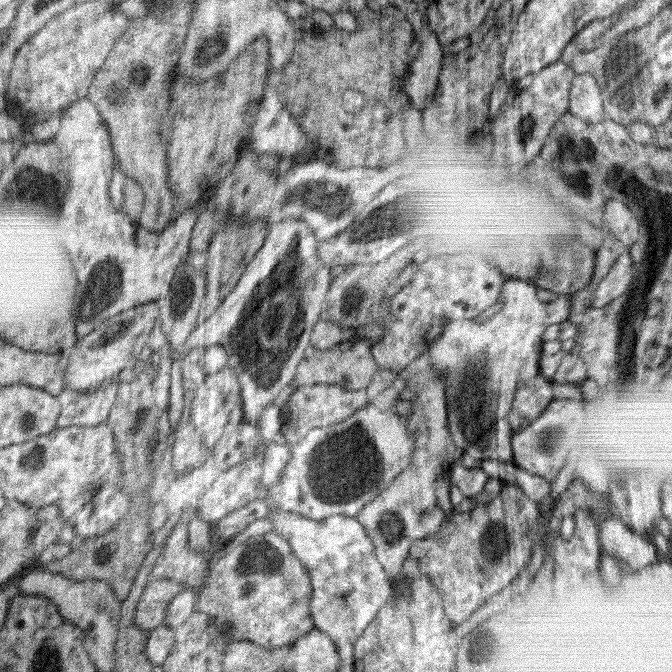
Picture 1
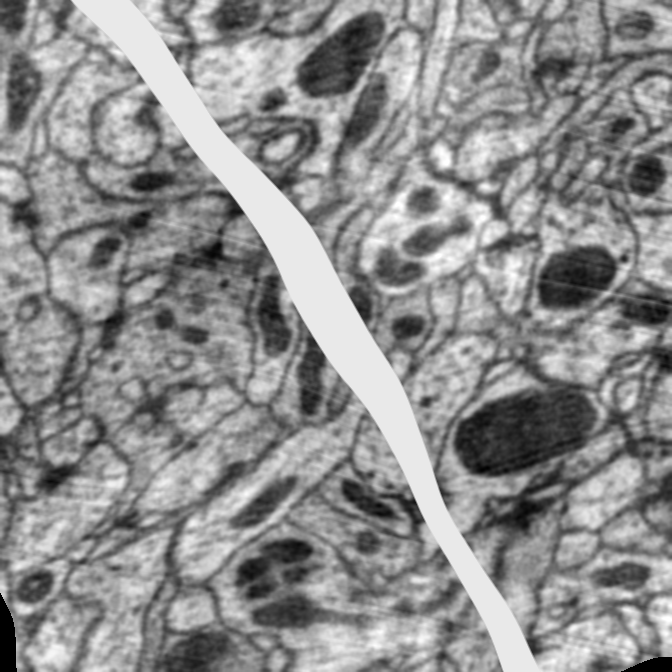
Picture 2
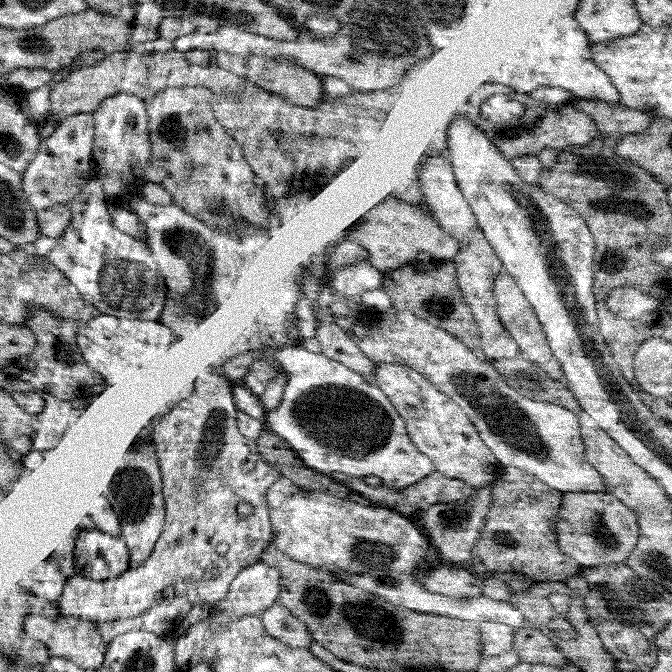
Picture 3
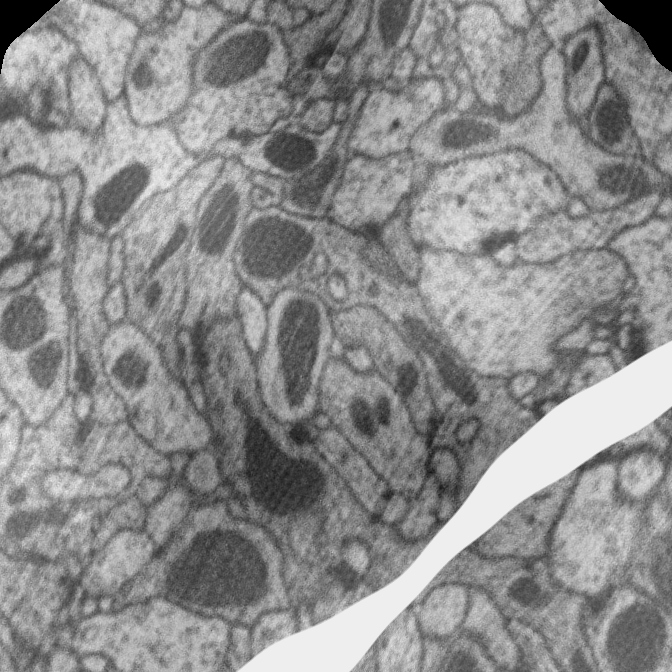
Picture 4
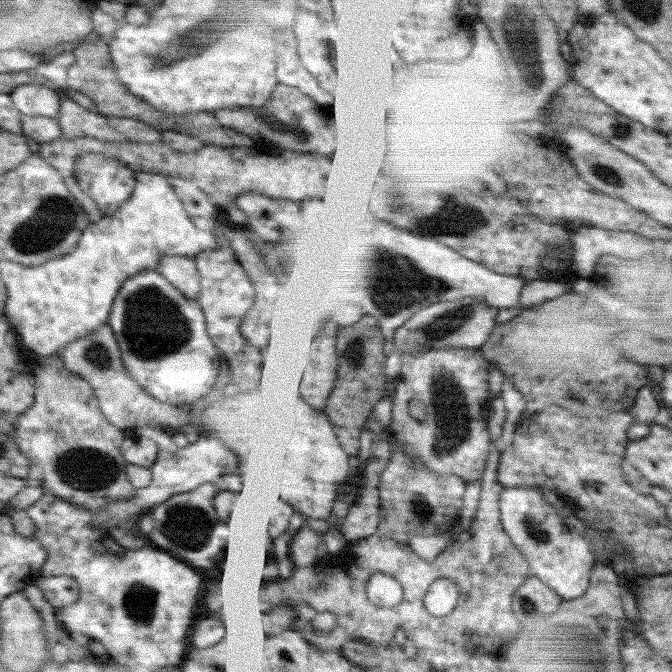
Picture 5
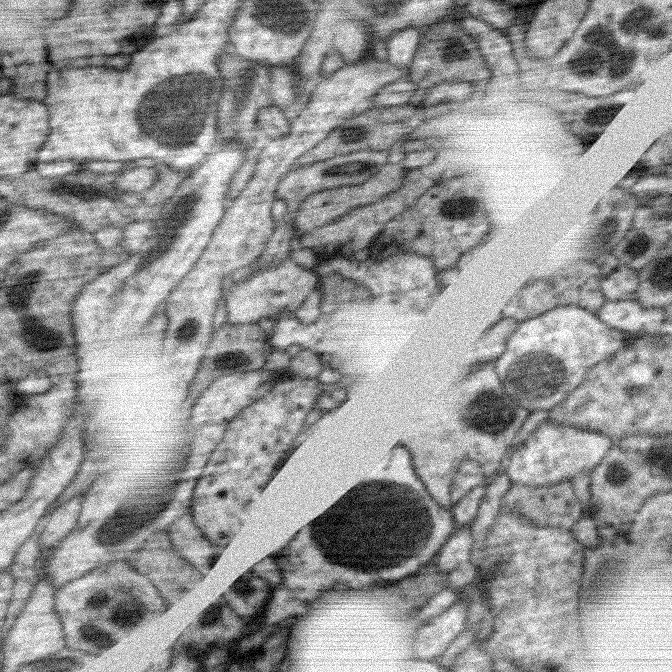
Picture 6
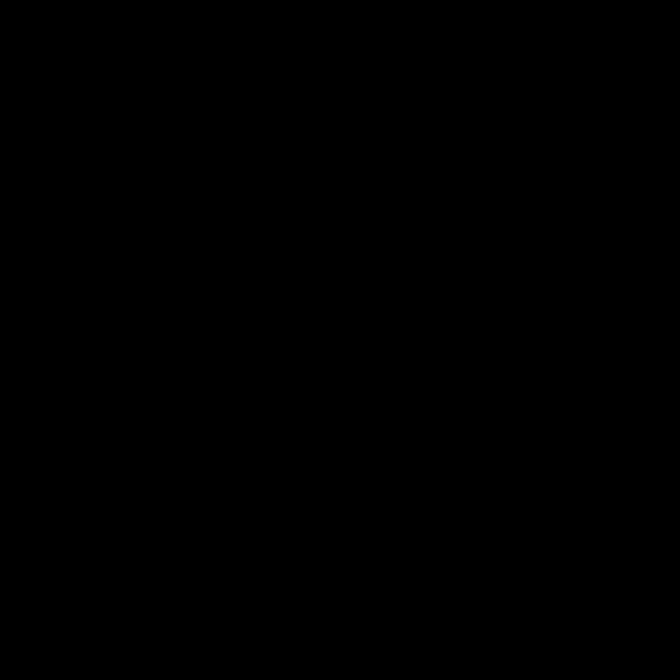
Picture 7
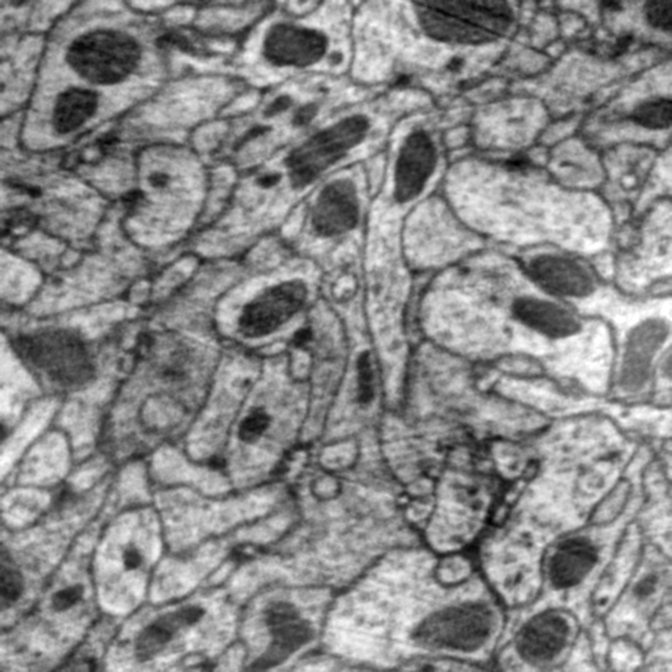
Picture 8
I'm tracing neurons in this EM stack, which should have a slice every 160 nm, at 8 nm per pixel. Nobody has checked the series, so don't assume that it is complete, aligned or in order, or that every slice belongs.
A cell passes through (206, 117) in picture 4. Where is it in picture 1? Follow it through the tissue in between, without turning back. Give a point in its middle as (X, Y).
(77, 466)

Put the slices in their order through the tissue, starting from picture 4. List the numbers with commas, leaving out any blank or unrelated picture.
4, 8, 5, 1, 2, 6, 3

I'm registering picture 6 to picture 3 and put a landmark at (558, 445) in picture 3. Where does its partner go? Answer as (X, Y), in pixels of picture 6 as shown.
(114, 509)

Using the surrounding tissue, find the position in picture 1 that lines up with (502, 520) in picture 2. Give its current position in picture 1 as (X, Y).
(565, 344)

